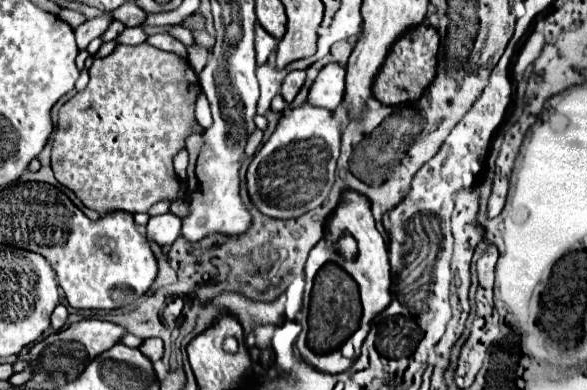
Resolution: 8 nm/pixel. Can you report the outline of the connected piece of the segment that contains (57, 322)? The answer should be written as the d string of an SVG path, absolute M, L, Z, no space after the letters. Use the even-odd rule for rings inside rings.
M59 304L59 306L53 310L53 316L51 316L51 326L53 326L55 330L61 330L61 328L65 326L65 322L67 322L67 316L69 316L67 308L65 308L63 304Z

